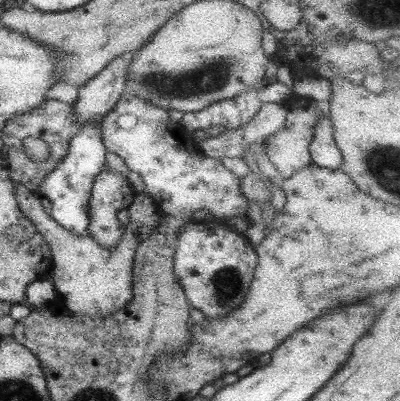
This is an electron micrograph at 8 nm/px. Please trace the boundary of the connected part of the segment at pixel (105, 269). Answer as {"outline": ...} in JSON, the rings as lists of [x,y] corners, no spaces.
{"outline":[[[15,182],[15,198],[21,214],[42,234],[50,252],[49,268],[45,275],[51,278],[54,291],[63,301],[69,313],[81,314],[85,317],[107,318],[117,310],[121,310],[132,299],[132,264],[134,248],[147,233],[158,224],[159,210],[152,198],[143,193],[134,193],[128,210],[129,221],[124,225],[124,235],[120,241],[107,250],[99,246],[87,234],[77,236],[69,230],[60,227],[40,205],[40,200],[25,188]]]}

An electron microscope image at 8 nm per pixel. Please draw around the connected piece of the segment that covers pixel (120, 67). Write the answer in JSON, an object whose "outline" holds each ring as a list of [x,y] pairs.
{"outline":[[[115,57],[93,78],[78,87],[78,95],[73,102],[76,126],[101,120],[119,100],[125,90],[128,64]]]}

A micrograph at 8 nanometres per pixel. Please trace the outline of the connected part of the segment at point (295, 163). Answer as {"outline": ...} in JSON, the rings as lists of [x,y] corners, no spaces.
{"outline":[[[316,101],[287,110],[283,128],[263,140],[264,153],[279,172],[278,180],[289,178],[296,170],[311,164],[308,146],[321,111]]]}

